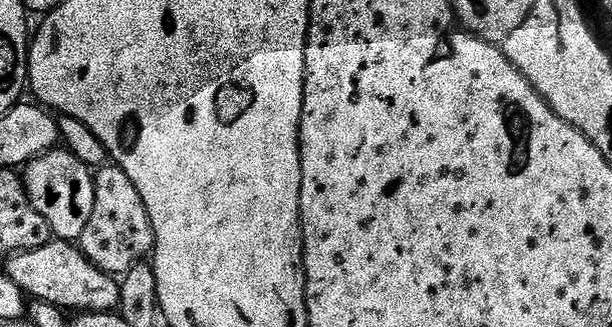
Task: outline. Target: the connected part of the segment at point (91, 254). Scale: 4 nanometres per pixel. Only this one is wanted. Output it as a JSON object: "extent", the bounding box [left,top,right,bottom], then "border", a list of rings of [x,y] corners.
{"extent":[78,165,156,275],"border":[[[101,165],[95,170],[94,176],[94,215],[90,215],[86,231],[82,231],[78,248],[102,272],[123,275],[153,252],[156,240],[150,215],[146,211],[146,203],[142,203],[142,195],[138,195],[138,187],[130,183],[130,175],[126,175],[126,171],[122,171],[119,165]]]}

